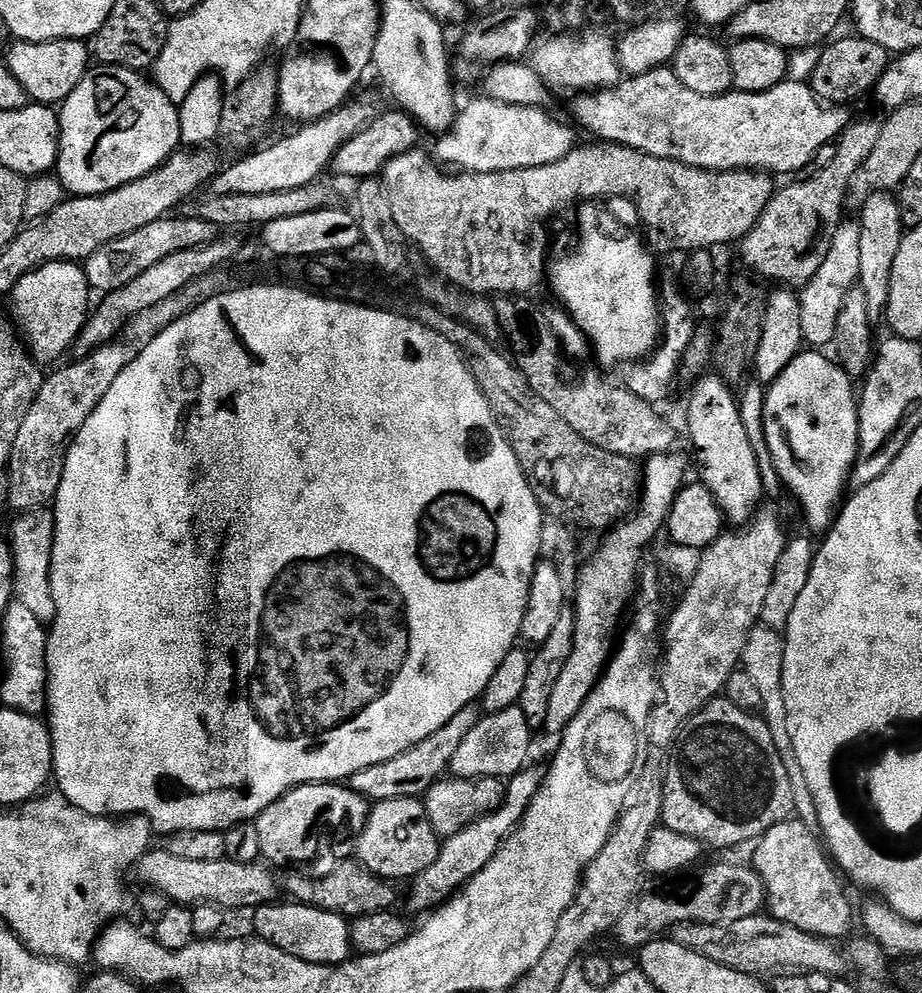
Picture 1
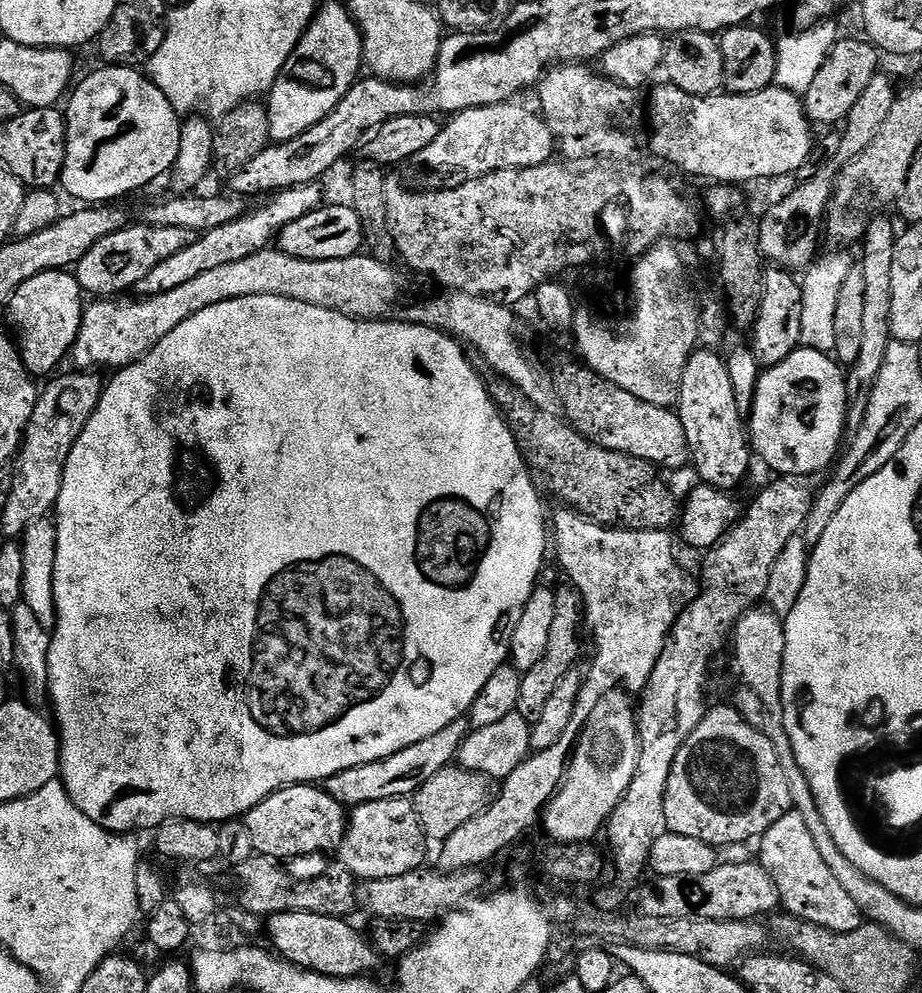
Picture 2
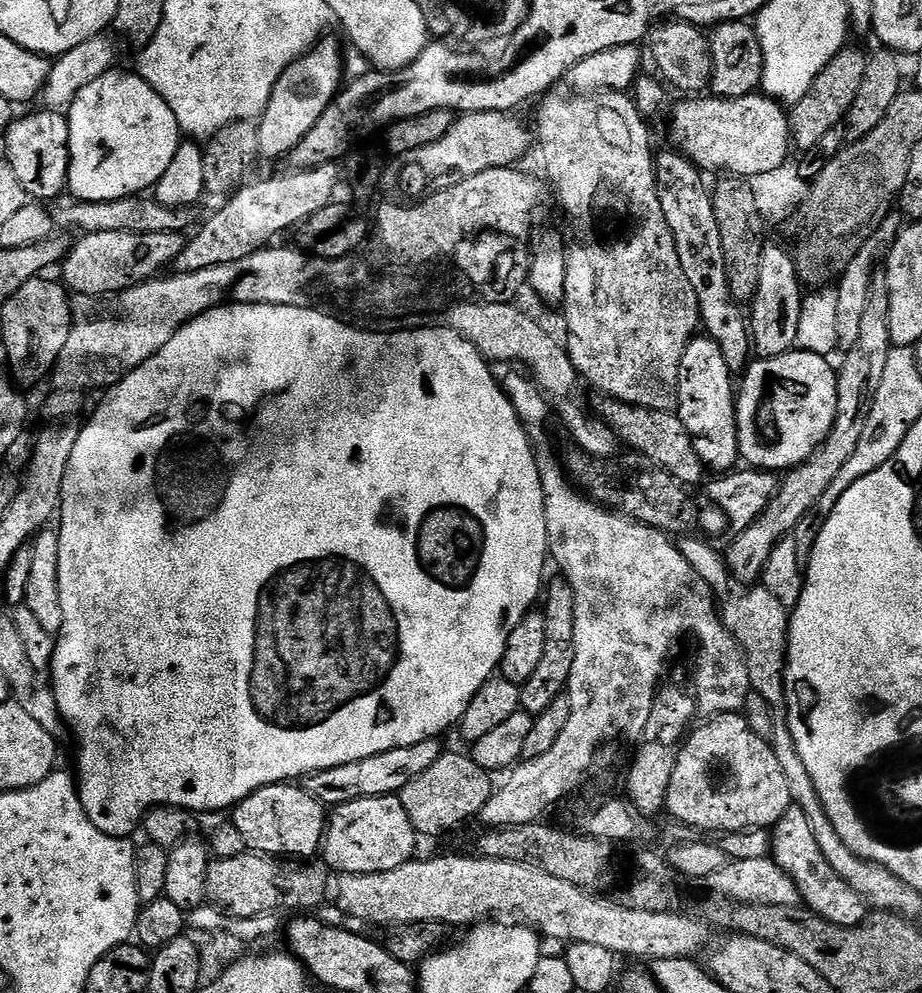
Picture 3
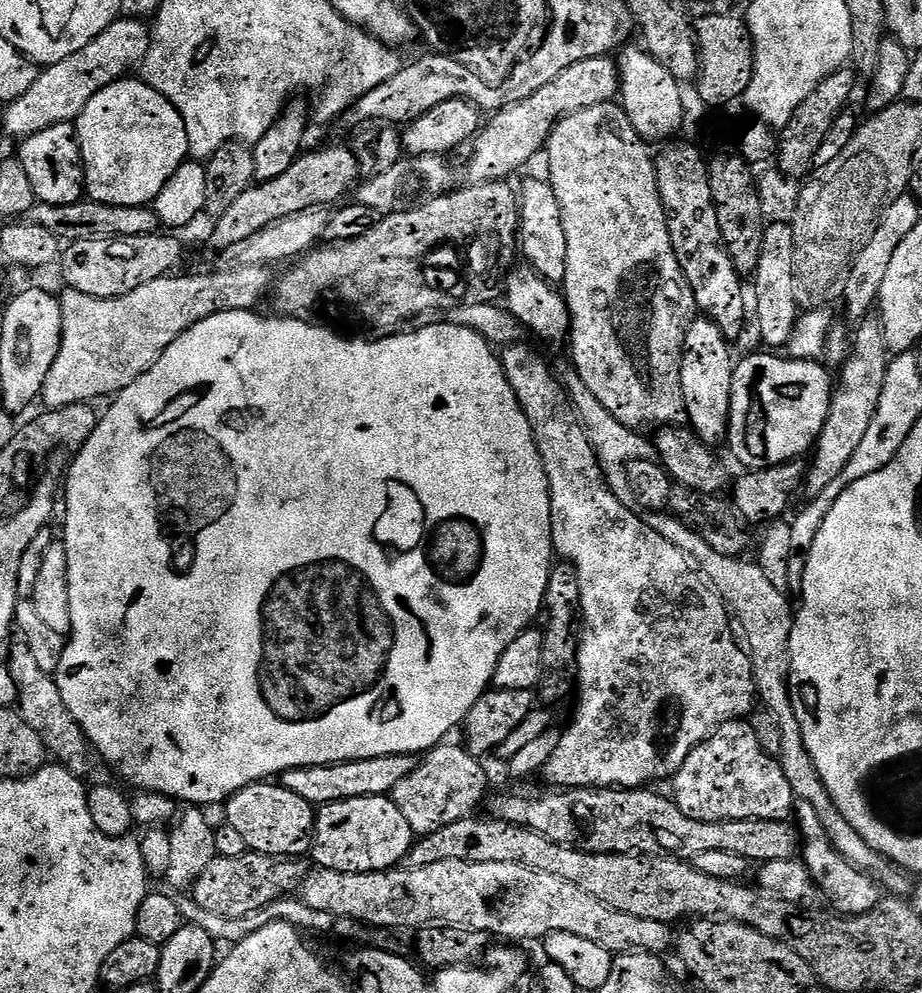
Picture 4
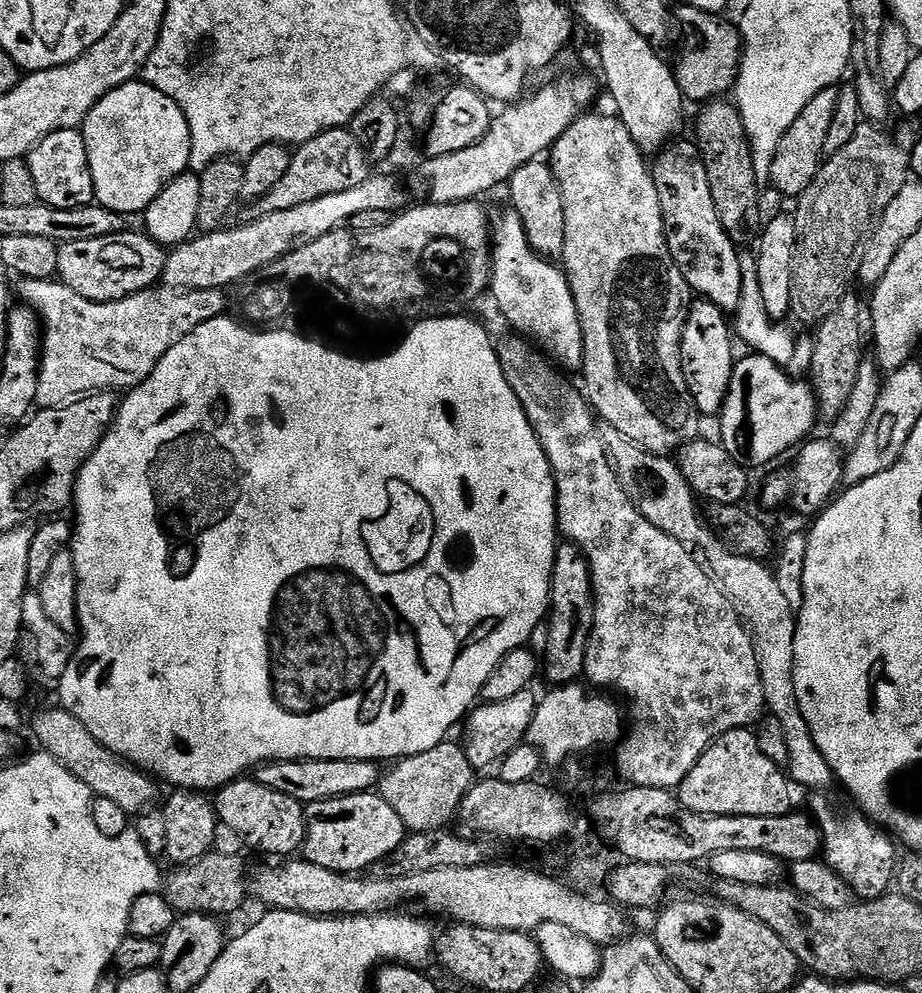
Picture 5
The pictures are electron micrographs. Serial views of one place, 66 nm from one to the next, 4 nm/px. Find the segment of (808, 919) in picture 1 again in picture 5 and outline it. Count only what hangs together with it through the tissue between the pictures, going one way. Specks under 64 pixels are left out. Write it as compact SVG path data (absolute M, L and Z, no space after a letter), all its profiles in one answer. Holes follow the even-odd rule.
M813 791L809 796L812 797L808 800L807 811L820 826L823 863L829 864L861 901L889 895L891 888L888 887L891 884L893 887L898 872L897 841L863 814L840 817L835 806L824 797L827 795L823 791Z

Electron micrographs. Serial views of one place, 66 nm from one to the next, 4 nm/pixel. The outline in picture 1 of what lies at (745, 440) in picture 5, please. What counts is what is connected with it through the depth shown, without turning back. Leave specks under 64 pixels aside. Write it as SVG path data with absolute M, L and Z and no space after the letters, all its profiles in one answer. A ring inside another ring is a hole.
M804 350L793 358L777 380L767 385L764 394L764 441L768 443L780 483L796 495L804 520L819 534L833 527L838 509L845 495L844 484L849 483L853 464L856 463L860 441L860 409L857 389L852 389L853 377L841 370L840 365L828 360L816 350Z

